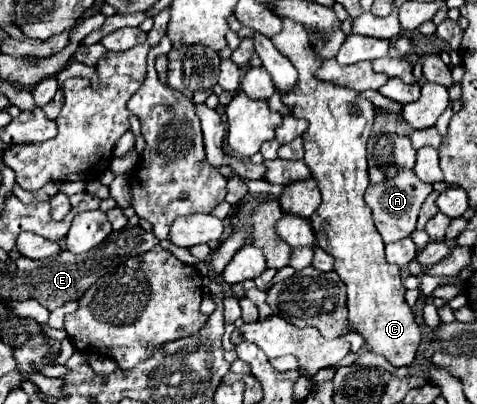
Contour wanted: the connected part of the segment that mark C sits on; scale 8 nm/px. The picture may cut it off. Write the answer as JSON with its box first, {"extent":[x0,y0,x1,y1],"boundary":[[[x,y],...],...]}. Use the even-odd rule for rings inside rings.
{"extent":[271,18,421,368],"boundary":[[[281,18],[281,22],[283,28],[271,38],[271,42],[299,72],[295,88],[281,94],[281,100],[291,108],[293,116],[309,122],[309,128],[303,136],[303,162],[309,166],[311,178],[317,180],[321,190],[321,204],[309,218],[311,228],[317,236],[317,244],[335,258],[335,272],[347,286],[349,330],[361,334],[365,346],[371,352],[381,354],[395,368],[409,366],[415,360],[421,342],[421,328],[405,302],[405,288],[401,284],[399,268],[387,264],[383,240],[375,230],[369,206],[363,200],[363,194],[369,186],[365,144],[373,126],[373,104],[355,90],[315,78],[321,58],[313,50],[311,32],[307,32],[303,24],[289,18]]]}

